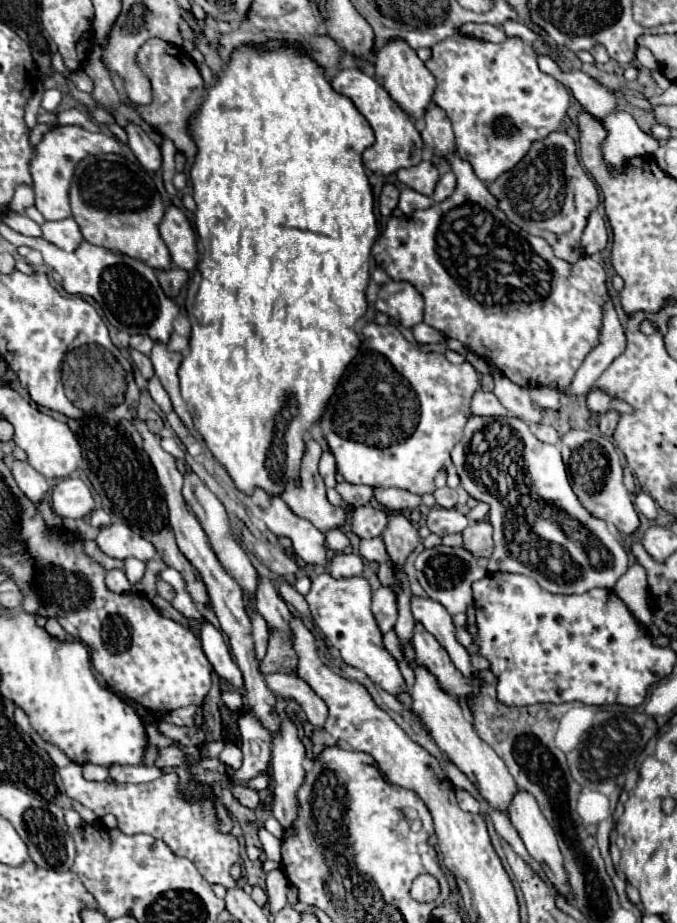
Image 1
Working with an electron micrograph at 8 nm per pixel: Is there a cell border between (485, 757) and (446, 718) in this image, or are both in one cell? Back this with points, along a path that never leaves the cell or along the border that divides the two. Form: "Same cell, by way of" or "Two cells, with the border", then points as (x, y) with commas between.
Same cell, by way of (469, 737)

